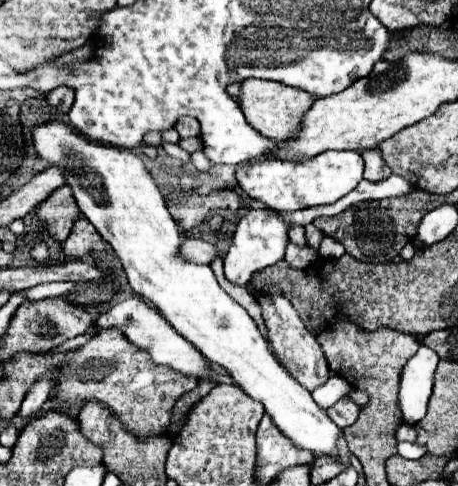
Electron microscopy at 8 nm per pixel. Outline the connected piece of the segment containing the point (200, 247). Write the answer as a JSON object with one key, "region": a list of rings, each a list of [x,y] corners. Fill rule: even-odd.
{"region":[[[186,237],[186,243],[182,247],[182,259],[190,261],[190,263],[212,263],[212,259],[216,257],[216,247],[196,239],[196,237]]]}

